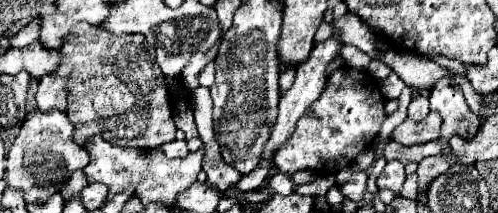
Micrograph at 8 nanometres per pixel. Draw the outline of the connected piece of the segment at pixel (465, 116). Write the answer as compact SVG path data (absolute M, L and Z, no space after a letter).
M442 78L430 92L430 110L438 112L442 118L442 132L438 142L448 144L452 136L460 136L458 128L468 130L468 138L472 140L482 124L480 116L474 116L474 112L466 106L462 92L450 86L450 78Z

